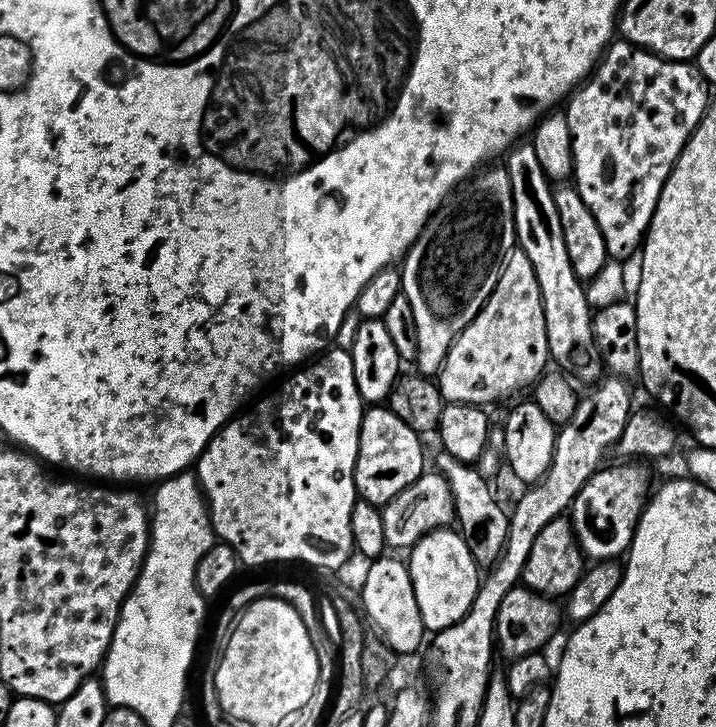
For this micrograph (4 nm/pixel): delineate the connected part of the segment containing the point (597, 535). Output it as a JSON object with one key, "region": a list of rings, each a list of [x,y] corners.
{"region":[[[620,462],[617,468],[604,468],[592,472],[586,480],[581,483],[570,503],[570,523],[575,539],[579,547],[589,556],[600,556],[596,558],[616,558],[620,552],[623,553],[632,542],[632,536],[636,532],[636,525],[640,523],[640,513],[644,510],[646,497],[649,495],[648,476],[640,468],[635,468],[635,463]]]}

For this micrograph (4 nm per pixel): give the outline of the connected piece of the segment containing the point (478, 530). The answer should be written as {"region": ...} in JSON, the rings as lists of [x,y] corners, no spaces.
{"region":[[[441,451],[436,458],[435,467],[446,474],[452,495],[454,498],[455,521],[459,522],[460,530],[466,538],[467,548],[472,552],[477,552],[479,559],[486,560],[493,556],[499,557],[506,544],[509,528],[509,515],[506,510],[502,510],[499,504],[492,500],[489,486],[486,480],[481,477],[479,471],[473,467],[464,465],[459,460],[454,459],[446,451]]]}

